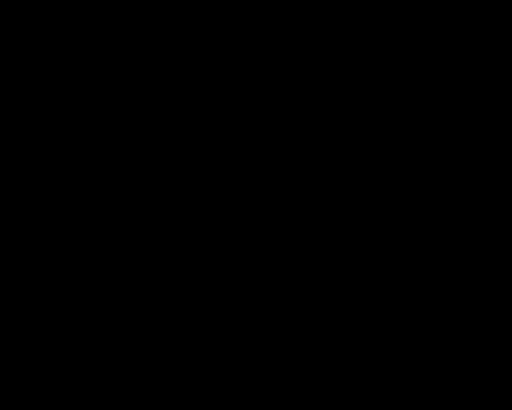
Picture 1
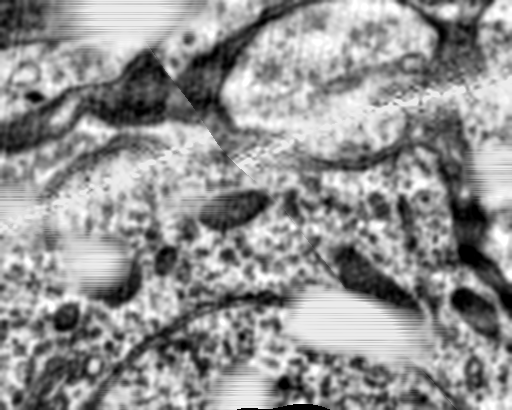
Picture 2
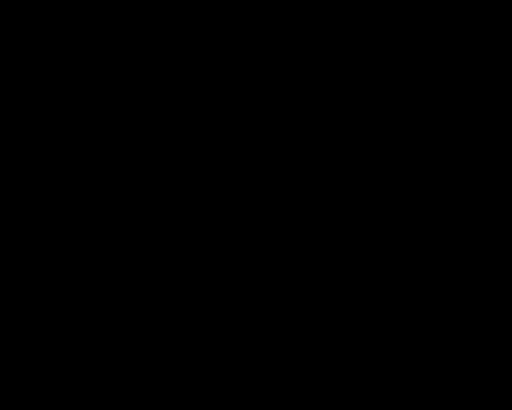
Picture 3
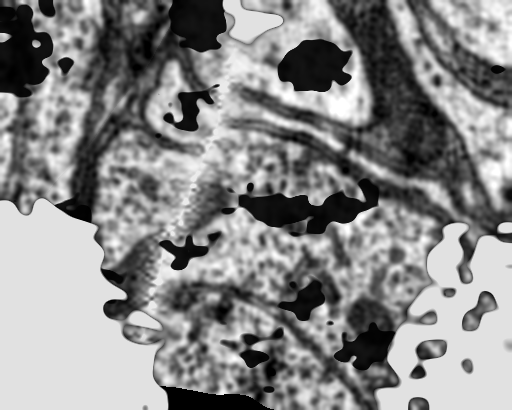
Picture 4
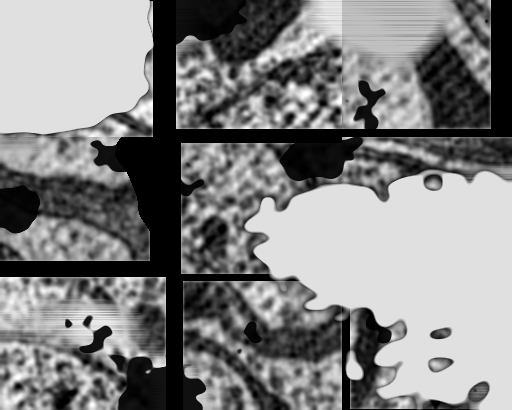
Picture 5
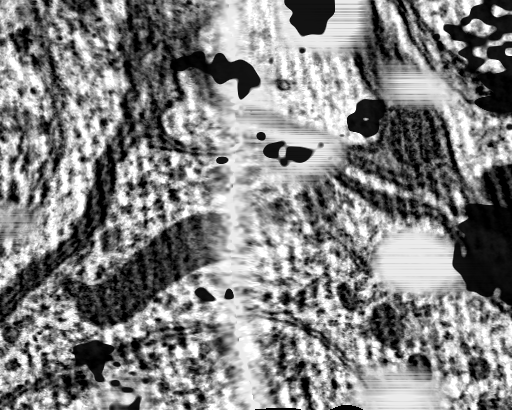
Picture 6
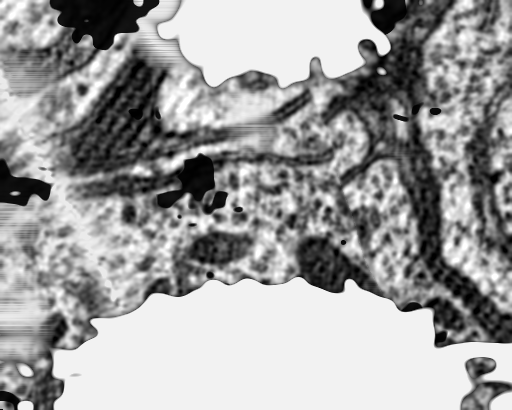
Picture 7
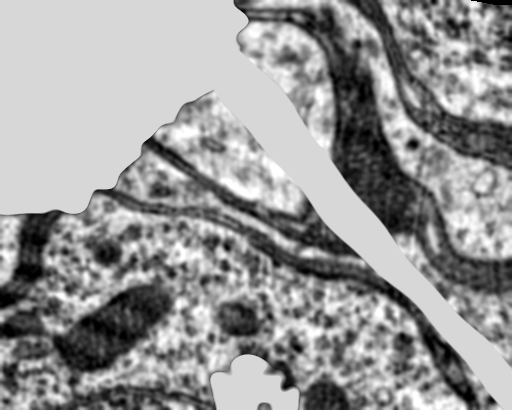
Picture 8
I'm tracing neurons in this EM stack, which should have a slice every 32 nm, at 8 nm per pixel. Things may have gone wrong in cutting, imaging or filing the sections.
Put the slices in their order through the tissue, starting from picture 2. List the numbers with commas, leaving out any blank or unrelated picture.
2, 7, 8, 5, 4, 6

